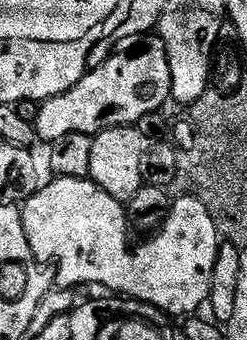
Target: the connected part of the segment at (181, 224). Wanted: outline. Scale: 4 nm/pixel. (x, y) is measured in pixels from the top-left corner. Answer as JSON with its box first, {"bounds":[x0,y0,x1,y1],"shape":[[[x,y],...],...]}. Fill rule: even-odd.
{"bounds":[20,176,220,318],"shape":[[[60,176],[51,181],[51,184],[43,183],[37,192],[28,197],[20,211],[28,246],[32,246],[32,254],[39,264],[54,267],[52,280],[59,289],[74,290],[79,280],[101,281],[109,284],[107,293],[137,300],[139,304],[150,304],[159,313],[166,315],[167,312],[170,316],[181,318],[193,317],[197,313],[194,311],[209,301],[220,237],[216,222],[212,214],[208,214],[208,206],[204,206],[204,202],[190,196],[175,199],[172,204],[174,213],[161,221],[160,227],[153,233],[155,236],[130,248],[130,224],[122,209],[125,208],[123,201],[109,196],[89,178],[81,180]]]}

